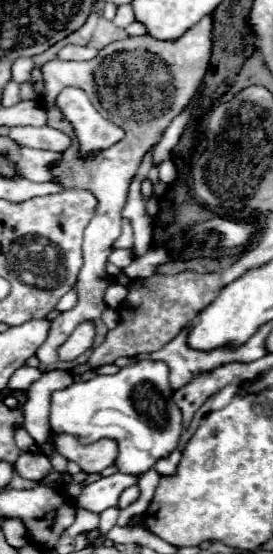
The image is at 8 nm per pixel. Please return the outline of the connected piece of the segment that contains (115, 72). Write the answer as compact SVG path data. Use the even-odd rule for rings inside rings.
M204 17L200 23L188 29L188 33L180 35L176 41L156 41L156 37L148 37L148 35L128 37L124 41L110 43L90 61L80 63L80 61L56 59L42 67L42 79L46 83L46 95L42 99L42 105L48 111L50 127L64 131L72 139L76 137L76 133L72 133L72 125L68 125L60 109L56 109L56 97L60 95L60 89L76 87L76 89L84 89L92 105L100 109L100 115L112 121L114 125L120 125L120 129L124 129L126 135L116 145L108 149L100 149L96 157L88 157L88 161L80 161L74 149L68 151L66 163L74 169L72 187L92 191L100 205L98 205L96 217L90 221L90 225L84 231L84 265L76 281L78 303L74 309L60 313L60 317L52 321L46 343L36 351L36 357L40 359L40 371L52 371L52 369L70 371L76 365L82 365L84 361L88 361L92 349L100 345L108 333L108 327L100 319L102 311L108 307L104 301L104 293L112 285L112 277L106 273L106 261L110 253L114 251L114 241L120 237L120 219L122 219L122 209L126 203L128 183L136 175L142 155L148 151L148 147L160 141L172 117L178 115L188 105L190 97L196 91L196 85L204 77L208 69L208 61L210 61L210 49L212 49L210 29L212 29L212 17ZM84 319L96 321L96 339L94 339L92 349L88 349L84 355L80 355L74 361L60 361L58 347L70 337L74 327L82 323Z

